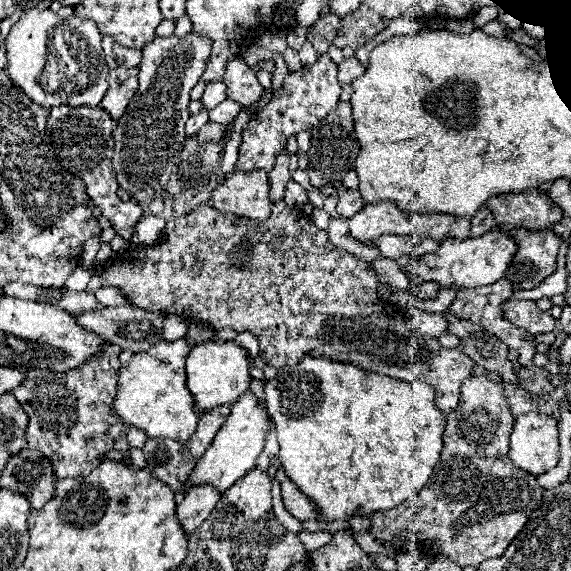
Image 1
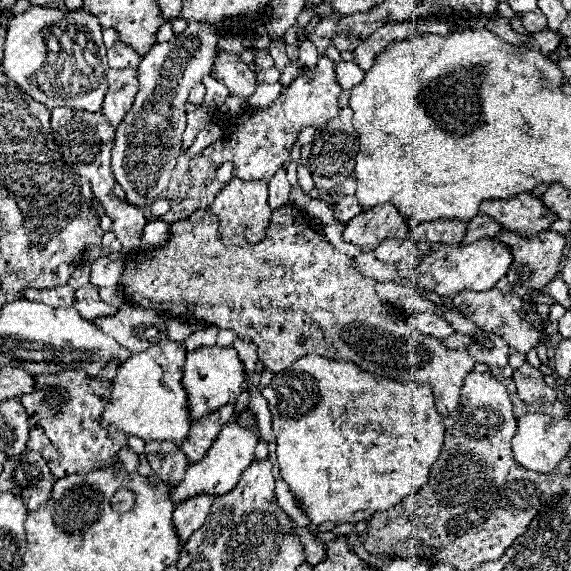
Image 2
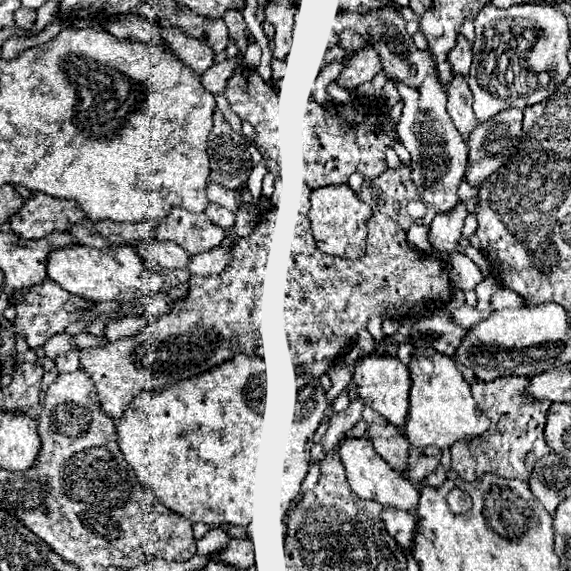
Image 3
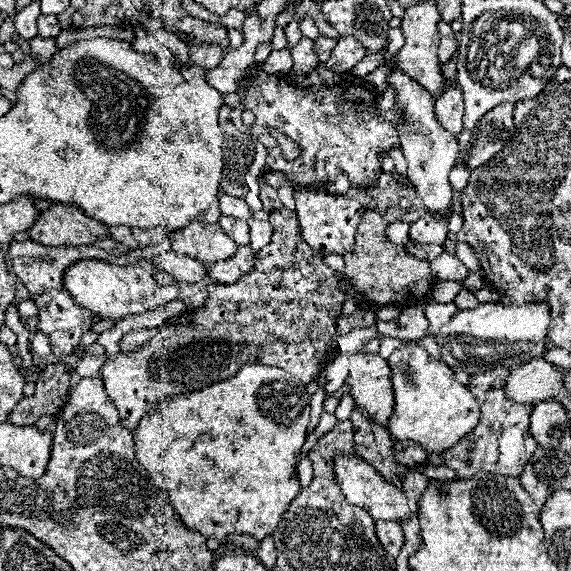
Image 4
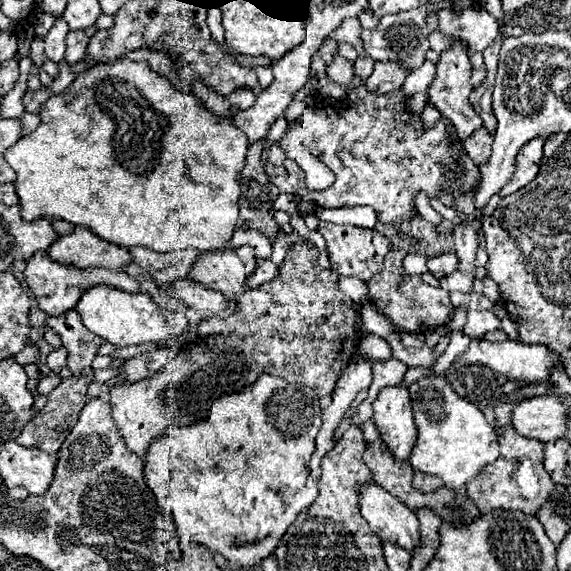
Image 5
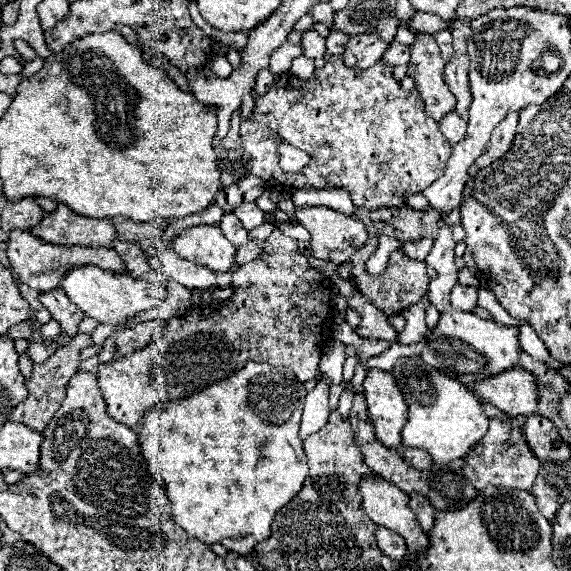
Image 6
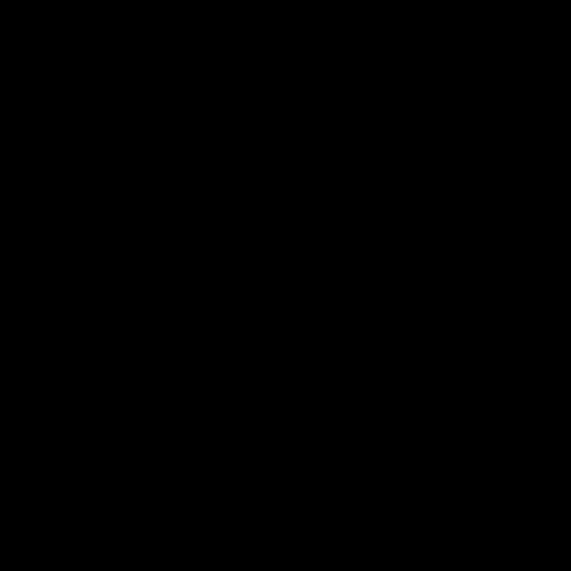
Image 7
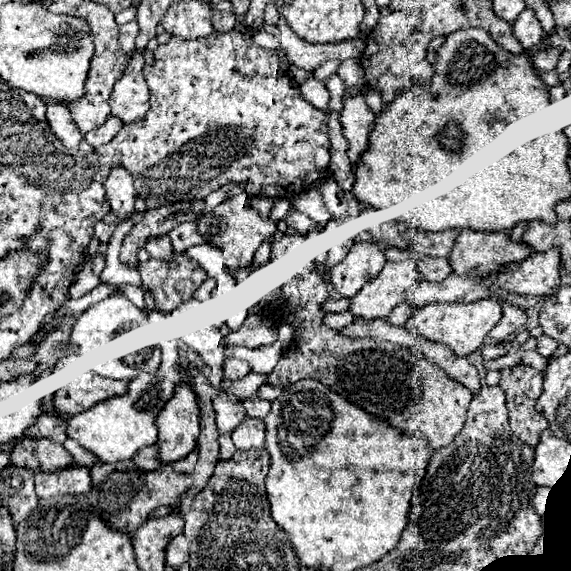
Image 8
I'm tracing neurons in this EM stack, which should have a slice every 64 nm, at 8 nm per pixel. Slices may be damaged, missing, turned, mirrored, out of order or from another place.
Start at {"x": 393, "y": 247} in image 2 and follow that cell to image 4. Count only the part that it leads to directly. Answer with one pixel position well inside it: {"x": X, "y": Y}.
{"x": 183, "y": 268}

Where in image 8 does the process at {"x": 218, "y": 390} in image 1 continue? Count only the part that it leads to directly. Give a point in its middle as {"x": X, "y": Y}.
{"x": 178, "y": 428}

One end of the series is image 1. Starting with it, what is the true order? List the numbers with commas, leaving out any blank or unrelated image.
1, 2, 3, 4, 5, 6, 8

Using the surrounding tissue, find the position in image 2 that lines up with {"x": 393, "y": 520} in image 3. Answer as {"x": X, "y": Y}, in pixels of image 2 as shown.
{"x": 192, "y": 519}

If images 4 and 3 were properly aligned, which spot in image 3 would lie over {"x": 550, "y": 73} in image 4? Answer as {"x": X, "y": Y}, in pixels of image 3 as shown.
{"x": 559, "y": 80}

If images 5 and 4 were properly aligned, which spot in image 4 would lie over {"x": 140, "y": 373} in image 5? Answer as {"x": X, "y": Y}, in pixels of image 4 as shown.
{"x": 130, "y": 351}

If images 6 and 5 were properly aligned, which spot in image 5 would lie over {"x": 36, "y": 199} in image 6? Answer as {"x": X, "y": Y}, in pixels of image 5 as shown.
{"x": 57, "y": 224}

